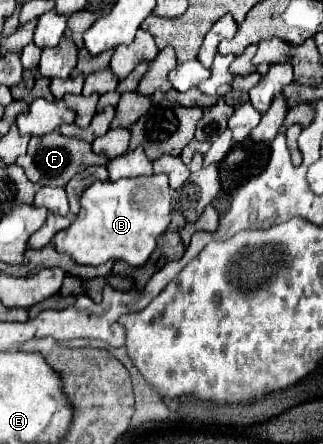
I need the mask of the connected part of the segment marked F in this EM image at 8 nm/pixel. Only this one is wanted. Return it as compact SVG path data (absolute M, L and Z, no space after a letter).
M52 132L46 136L32 136L30 144L28 144L28 152L24 156L20 156L16 160L16 164L20 168L24 168L30 182L34 182L38 188L42 188L42 186L66 186L66 182L72 176L76 176L78 172L82 172L86 166L106 164L106 156L94 154L92 146L84 140L66 138L60 132Z

